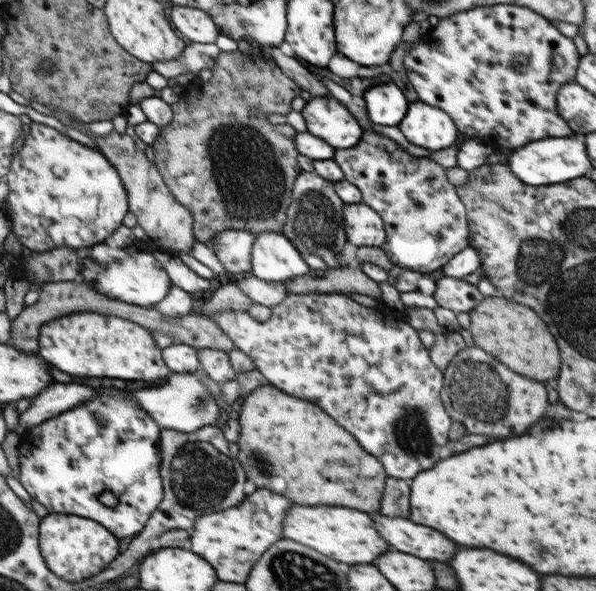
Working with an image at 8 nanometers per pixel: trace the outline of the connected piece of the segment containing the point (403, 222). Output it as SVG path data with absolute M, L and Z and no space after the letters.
M373 129L363 130L363 136L355 146L337 149L332 159L341 167L344 179L359 188L362 202L381 216L386 239L380 247L393 264L422 274L433 272L470 246L467 209L455 191L455 185L447 179L445 167L427 157L410 154L403 146Z

